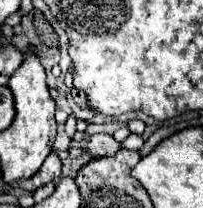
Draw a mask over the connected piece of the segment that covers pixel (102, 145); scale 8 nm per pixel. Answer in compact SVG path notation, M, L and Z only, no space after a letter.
M94 134L86 142L86 150L90 152L92 158L102 158L102 156L112 156L120 150L120 142L114 140L112 134Z

